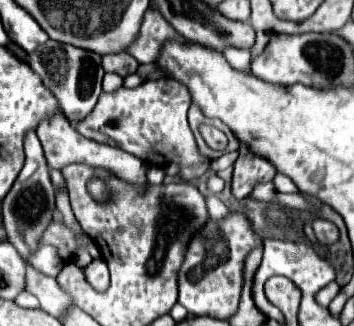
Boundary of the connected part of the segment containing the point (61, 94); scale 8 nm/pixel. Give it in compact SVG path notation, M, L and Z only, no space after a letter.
M48 40L44 48L40 48L40 52L34 52L28 58L30 58L32 70L36 70L44 86L56 96L60 108L64 108L72 124L76 124L74 122L76 118L84 118L88 112L92 112L92 108L98 102L98 96L102 94L102 76L104 76L102 56L98 56L96 52L80 50L76 46Z

